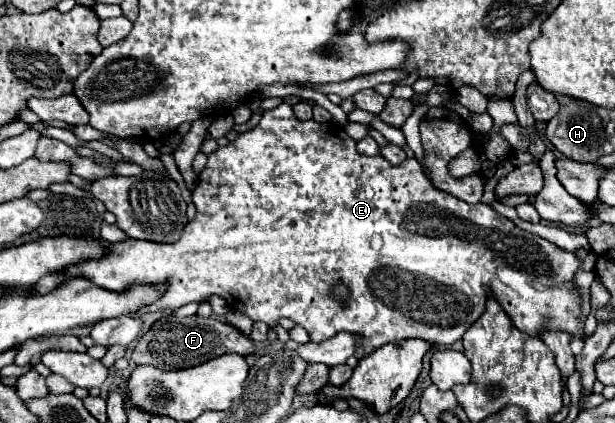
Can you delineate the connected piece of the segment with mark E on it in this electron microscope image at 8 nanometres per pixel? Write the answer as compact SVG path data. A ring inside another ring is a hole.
M281 103L275 109L265 111L261 121L253 129L249 129L245 133L239 133L239 137L235 141L231 141L229 145L225 145L219 151L215 151L209 157L207 167L201 171L199 179L201 181L193 189L193 203L197 207L197 215L195 215L193 221L187 223L185 231L183 231L183 237L177 243L159 245L159 243L131 239L131 237L127 237L125 241L119 241L119 243L107 243L103 257L81 261L77 265L67 265L67 269L63 269L61 275L47 275L47 277L39 279L35 283L35 287L33 287L33 293L35 295L51 293L69 277L87 277L89 281L93 281L101 289L115 291L115 293L123 293L123 291L127 291L127 289L131 289L135 285L167 285L165 293L155 303L137 309L135 313L131 313L133 317L141 317L141 315L155 313L155 311L173 311L173 309L177 309L181 305L187 305L191 301L205 303L205 301L209 301L211 295L219 295L219 297L223 297L227 301L227 305L231 309L237 309L237 311L245 313L253 321L263 321L269 327L275 327L281 317L293 319L295 323L299 323L301 327L305 327L309 331L311 341L315 341L315 343L323 343L323 341L327 341L329 337L333 337L333 335L337 335L341 331L347 331L347 333L353 333L357 337L363 337L363 339L357 341L357 351L355 351L357 359L371 355L375 349L379 349L385 343L395 343L395 341L403 341L403 339L423 339L423 341L429 341L433 345L455 343L457 339L463 337L463 333L469 329L469 325L475 319L479 319L481 313L485 311L485 303L487 303L485 287L493 289L493 293L501 301L501 307L513 319L515 327L519 331L527 333L527 335L541 333L541 329L545 325L559 327L559 329L571 333L573 337L581 333L581 325L579 325L579 311L581 311L581 307L579 307L579 295L577 295L575 285L573 285L573 275L575 275L575 271L579 267L591 271L593 265L595 265L595 253L591 253L585 261L579 261L575 257L575 253L567 253L567 251L559 249L557 245L549 243L547 239L541 239L537 235L531 235L531 233L515 227L509 219L505 219L499 213L495 213L489 205L485 205L485 203L467 205L465 201L459 201L457 197L451 197L451 195L435 189L429 183L429 179L423 173L423 167L419 165L417 159L405 159L401 165L391 165L381 155L373 155L373 157L359 155L355 151L355 141L337 123L295 121L291 105ZM337 283L345 285L349 289L347 301L337 301L337 297L331 295L333 287Z

